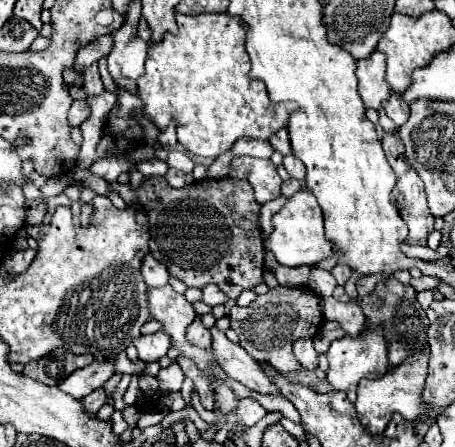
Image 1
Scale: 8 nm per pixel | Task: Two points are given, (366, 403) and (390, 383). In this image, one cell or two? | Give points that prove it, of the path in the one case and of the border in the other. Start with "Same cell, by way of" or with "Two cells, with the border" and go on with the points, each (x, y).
Same cell, by way of (378, 396)

